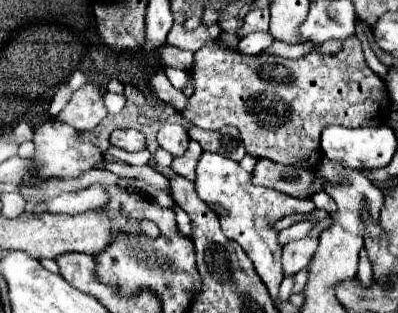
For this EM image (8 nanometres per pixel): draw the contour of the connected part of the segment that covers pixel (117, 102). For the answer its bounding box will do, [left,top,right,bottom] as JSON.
[104,96,126,114]

